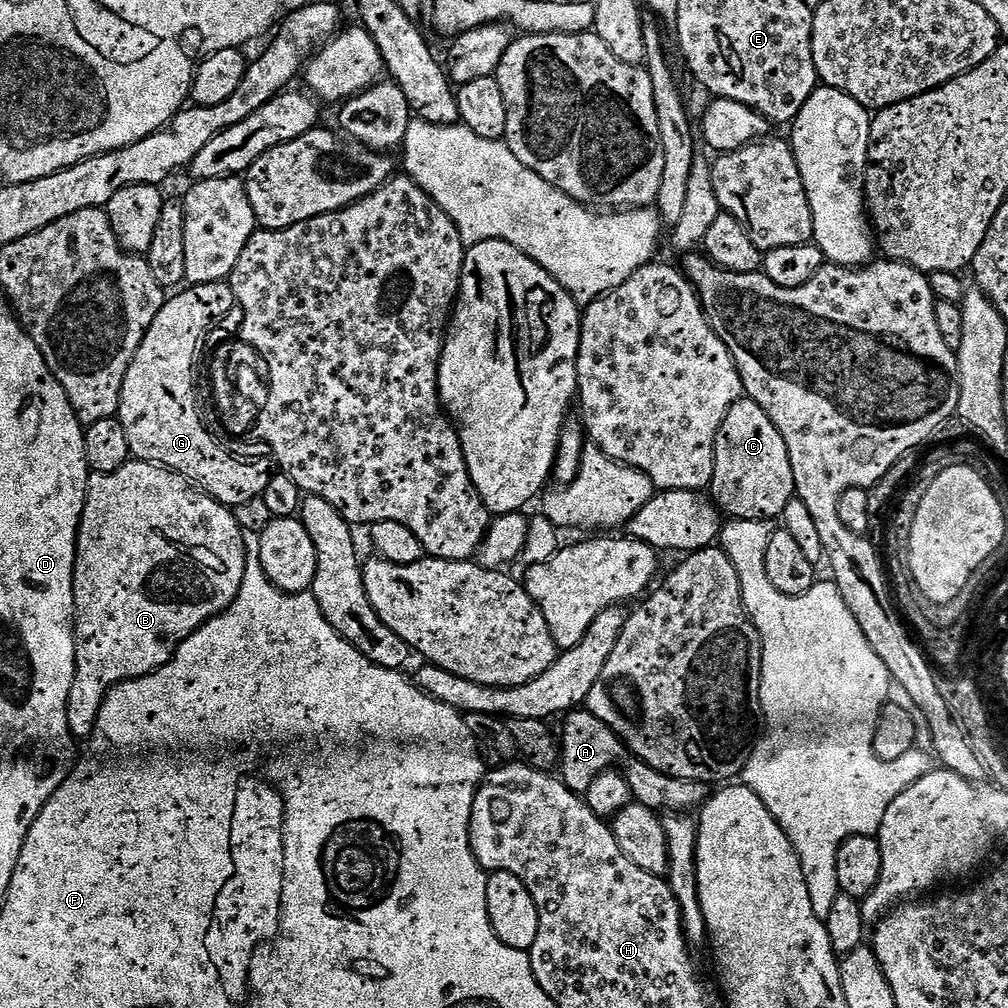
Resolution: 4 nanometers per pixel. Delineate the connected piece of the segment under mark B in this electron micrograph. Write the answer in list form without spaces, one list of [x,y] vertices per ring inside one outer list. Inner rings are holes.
[[[129,459],[118,470],[110,474],[92,472],[88,478],[86,506],[80,519],[80,529],[76,539],[76,565],[74,566],[74,610],[76,611],[76,669],[74,682],[70,686],[70,698],[66,710],[66,722],[70,726],[73,737],[91,737],[98,710],[106,698],[106,694],[114,686],[127,680],[142,678],[170,662],[176,657],[178,646],[190,638],[211,616],[224,612],[234,602],[238,590],[242,586],[242,574],[246,574],[246,550],[244,549],[244,533],[240,531],[238,522],[232,517],[232,509],[220,504],[212,496],[208,496],[193,486],[184,477],[171,472],[169,468],[161,468],[159,464],[148,464],[144,460]]]

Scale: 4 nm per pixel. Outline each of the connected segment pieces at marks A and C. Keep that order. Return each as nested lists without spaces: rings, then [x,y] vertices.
[[[573,710],[563,717],[564,733],[559,733],[560,763],[559,775],[567,788],[574,793],[587,792],[590,782],[603,772],[615,769],[619,760],[629,756],[629,760],[622,765],[624,776],[628,779],[628,785],[632,791],[635,803],[646,806],[658,814],[688,814],[699,809],[706,803],[710,795],[710,788],[702,780],[683,780],[662,774],[656,768],[652,768],[639,756],[630,755],[629,749],[620,745],[621,737],[612,731],[602,718],[594,718],[594,714],[587,710]]]
[[[741,398],[730,406],[716,439],[716,469],[712,475],[710,496],[725,517],[738,520],[776,520],[786,510],[786,504],[796,495],[794,470],[790,466],[790,454],[778,426],[770,422],[766,410],[758,402]]]

